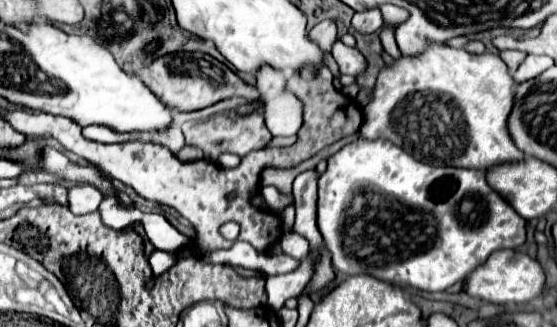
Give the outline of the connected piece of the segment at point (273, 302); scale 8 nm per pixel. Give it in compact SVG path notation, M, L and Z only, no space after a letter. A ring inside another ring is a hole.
M305 258L301 262L301 266L291 272L291 274L281 274L281 276L267 276L265 280L265 290L267 290L267 304L273 308L273 310L281 310L285 300L287 298L293 298L293 296L299 296L305 288L305 284L309 282L313 274L313 268L311 268L311 260Z

